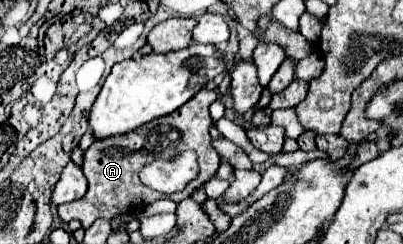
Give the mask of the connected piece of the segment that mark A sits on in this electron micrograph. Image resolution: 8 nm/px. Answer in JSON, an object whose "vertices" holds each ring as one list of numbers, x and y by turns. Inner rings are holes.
{"vertices":[[201,88,185,108,177,108,177,112,171,112,169,116,163,116,159,122,153,124,143,124,141,128,125,134,125,136,113,136,105,140,97,140,89,146,83,158,83,174,89,180,89,190,83,198,71,202,71,204,61,204,57,206,57,214,63,222,69,220,79,220,83,228,89,228,97,218,107,218,111,220,117,214,127,214,139,208,145,208,153,204,159,198,171,198,173,202,181,202,183,198,189,198,195,188,203,186,211,176,215,176,219,168,219,154,211,146,211,136,209,128,213,124,209,116,209,106,217,100,217,92],[185,150,195,150,199,158,199,174,195,180,187,184,183,192,171,194,171,196,159,196,159,192,147,188,139,180,139,170,143,164,149,164,153,160,173,160,177,152]]}

